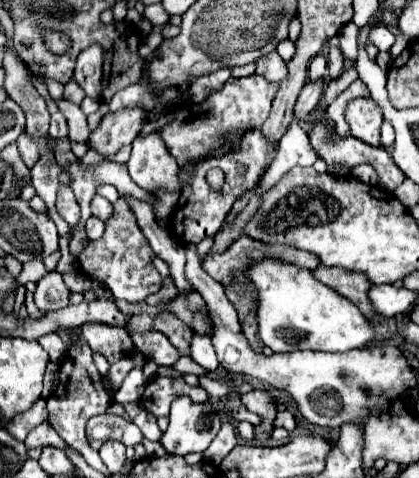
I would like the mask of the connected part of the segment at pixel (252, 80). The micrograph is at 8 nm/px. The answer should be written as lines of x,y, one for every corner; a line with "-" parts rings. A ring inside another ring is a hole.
259,74
237,80
231,78
221,90
213,92
205,102
183,106
179,110
185,116
183,122
173,120
169,126
161,128
161,138
165,140
169,152
175,156
179,166
183,166
189,160
201,160
203,156
211,154
213,146
217,146
217,142
221,142
225,134
233,136
233,150
237,150
241,136
251,128
259,128
267,120
277,90
277,82
267,82

